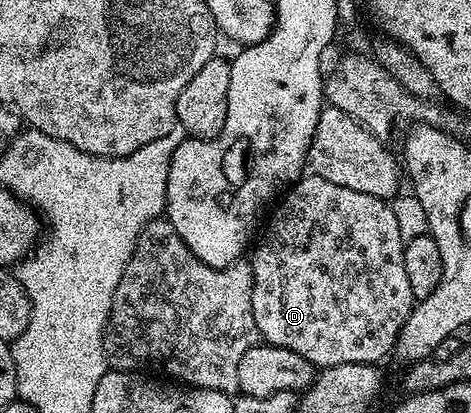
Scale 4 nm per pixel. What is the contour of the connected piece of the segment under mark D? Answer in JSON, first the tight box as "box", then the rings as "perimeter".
{"box":[249,174,416,370],"perimeter":[[[306,174],[285,189],[277,204],[278,209],[275,210],[262,241],[259,244],[257,241],[253,245],[254,256],[249,257],[252,266],[252,314],[256,318],[259,337],[265,343],[275,344],[284,350],[292,350],[300,354],[300,358],[308,358],[308,362],[318,370],[344,366],[344,362],[377,365],[378,360],[384,359],[386,355],[389,357],[394,351],[400,330],[404,322],[408,322],[408,314],[416,303],[416,297],[412,294],[412,285],[408,283],[408,274],[404,270],[406,246],[400,234],[400,226],[396,223],[396,214],[392,214],[389,203],[383,197],[360,194],[360,190],[348,190],[348,186],[336,186],[336,182],[328,182],[319,176]]]}

